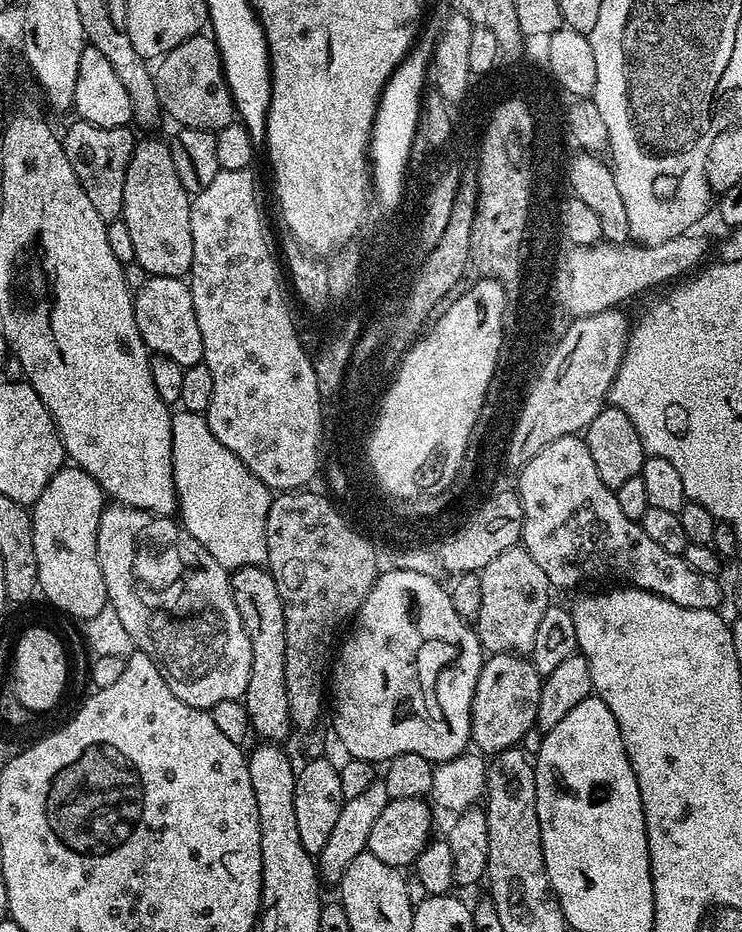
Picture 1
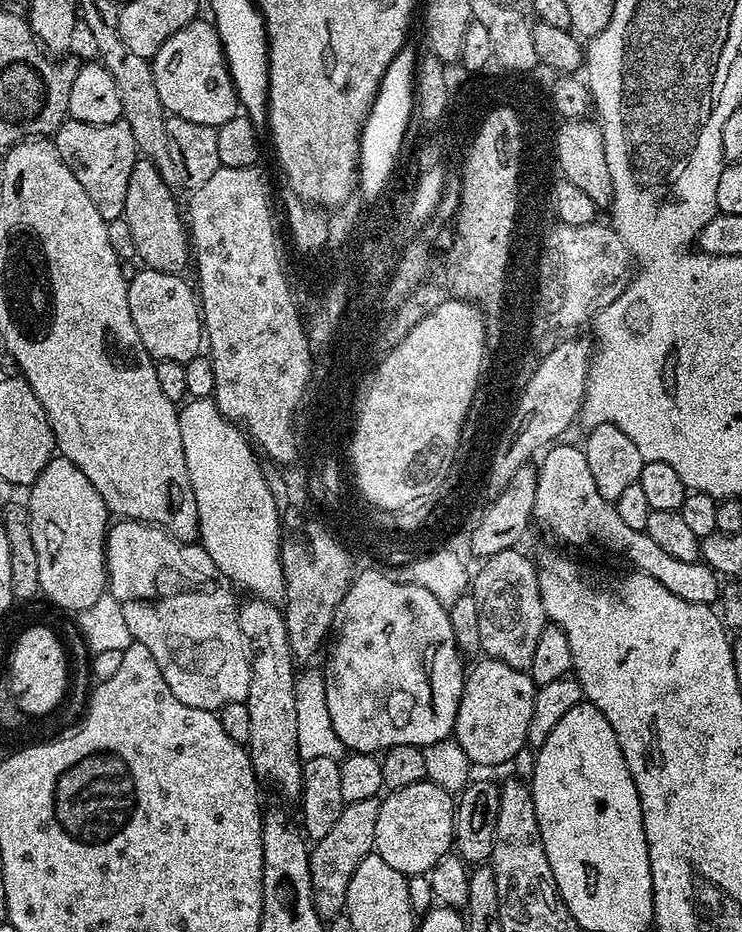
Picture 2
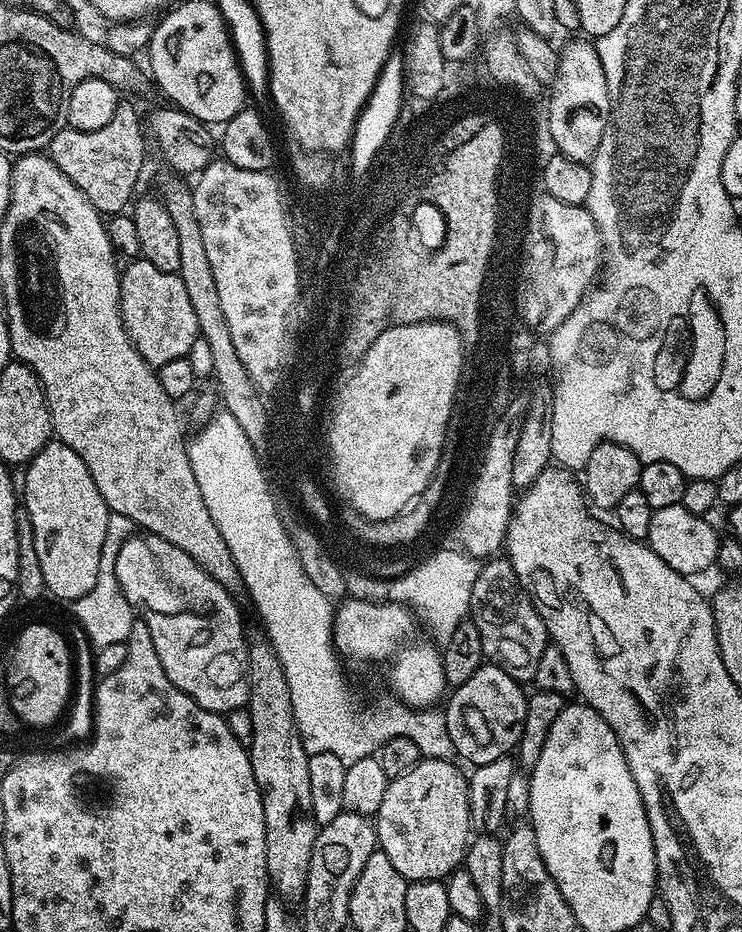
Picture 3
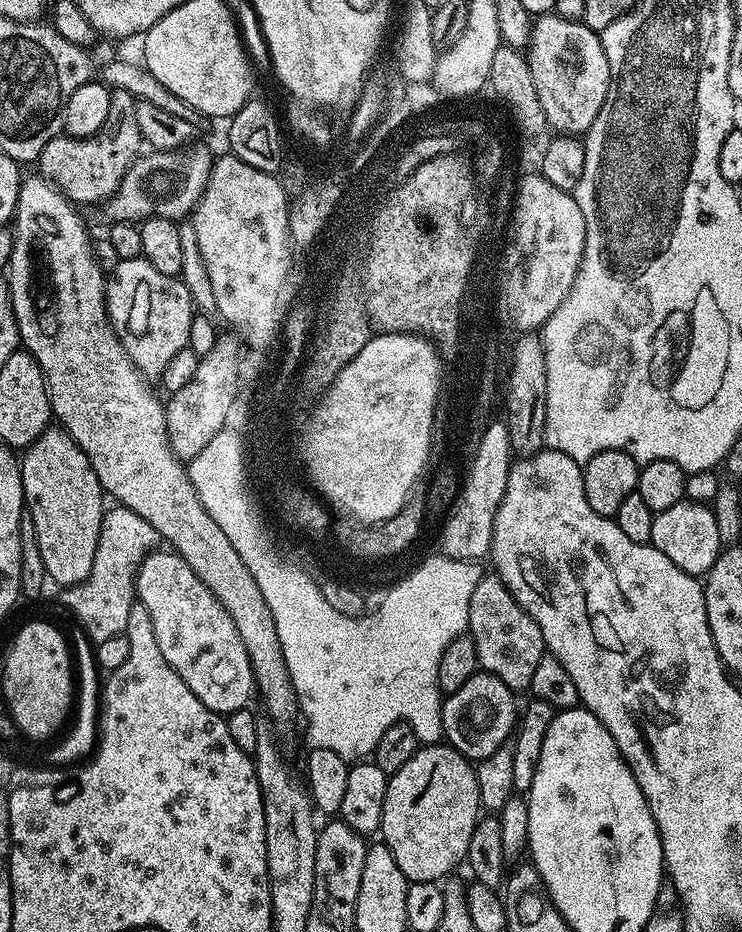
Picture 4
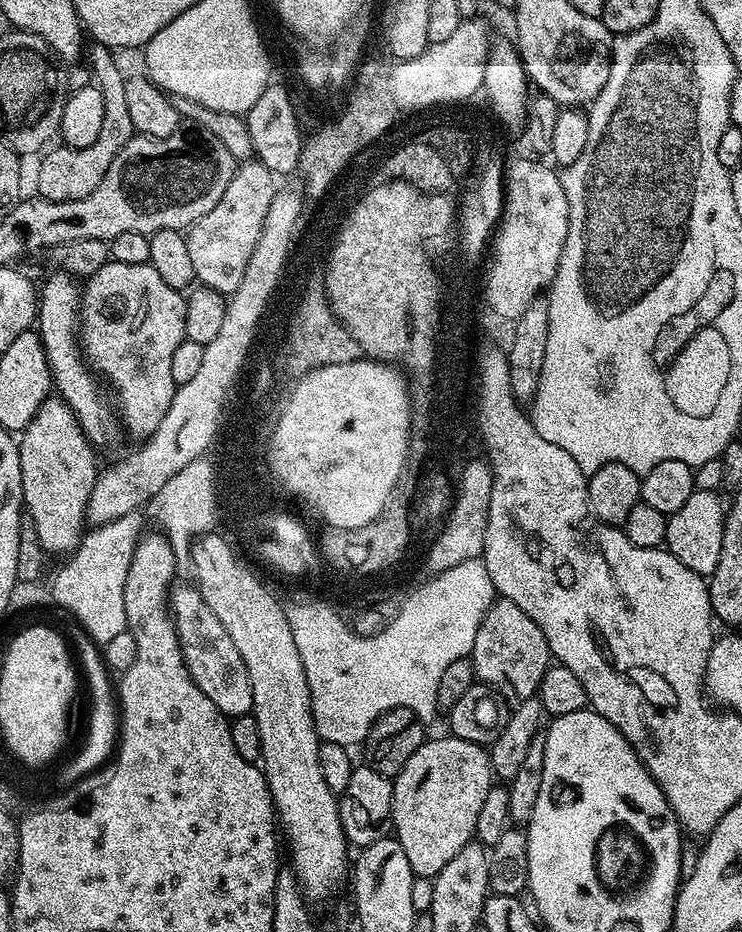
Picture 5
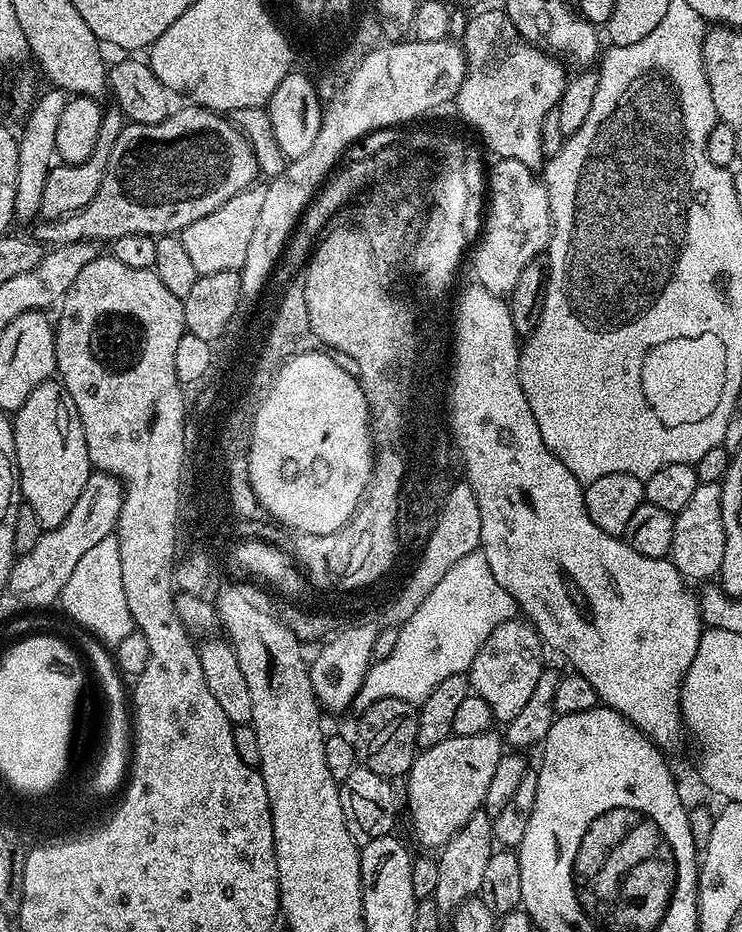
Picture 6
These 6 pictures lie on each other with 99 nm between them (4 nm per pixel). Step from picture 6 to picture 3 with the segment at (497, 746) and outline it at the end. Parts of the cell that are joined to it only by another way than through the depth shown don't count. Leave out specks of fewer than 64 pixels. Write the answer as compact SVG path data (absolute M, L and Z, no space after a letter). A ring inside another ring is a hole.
M421 758L415 766L406 770L406 774L391 777L388 781L382 806L378 806L374 817L376 842L379 851L384 852L386 858L390 858L394 870L398 870L404 880L443 881L464 863L464 854L474 832L468 797L469 777L464 772L460 773L454 765L452 760Z

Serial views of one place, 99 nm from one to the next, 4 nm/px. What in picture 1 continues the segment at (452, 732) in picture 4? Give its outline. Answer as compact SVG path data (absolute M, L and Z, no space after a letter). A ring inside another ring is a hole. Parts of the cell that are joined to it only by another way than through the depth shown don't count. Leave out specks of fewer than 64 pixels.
M493 652L491 655L485 659L482 670L478 674L478 686L474 690L474 702L472 703L472 738L471 743L473 745L477 744L479 751L484 754L495 754L506 750L507 748L517 747L521 743L520 739L527 734L528 731L533 731L534 725L536 723L536 715L538 714L538 694L540 693L540 685L542 683L542 678L538 674L538 670L532 664L531 659L525 658L523 655L517 654L515 652Z

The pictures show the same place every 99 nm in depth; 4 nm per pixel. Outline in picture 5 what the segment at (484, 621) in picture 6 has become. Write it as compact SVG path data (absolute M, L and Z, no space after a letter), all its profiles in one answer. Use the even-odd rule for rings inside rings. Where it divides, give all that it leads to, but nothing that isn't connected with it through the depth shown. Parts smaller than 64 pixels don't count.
M478 559L450 566L446 573L428 582L423 592L404 608L403 615L392 629L376 637L376 640L358 640L356 636L349 635L333 612L320 605L293 609L289 616L296 632L299 657L304 658L304 668L308 670L312 717L321 741L345 746L363 745L376 719L395 708L405 708L419 720L431 722L438 713L438 682L442 673L453 662L471 657L478 626L482 626L482 618L497 596L483 559Z

